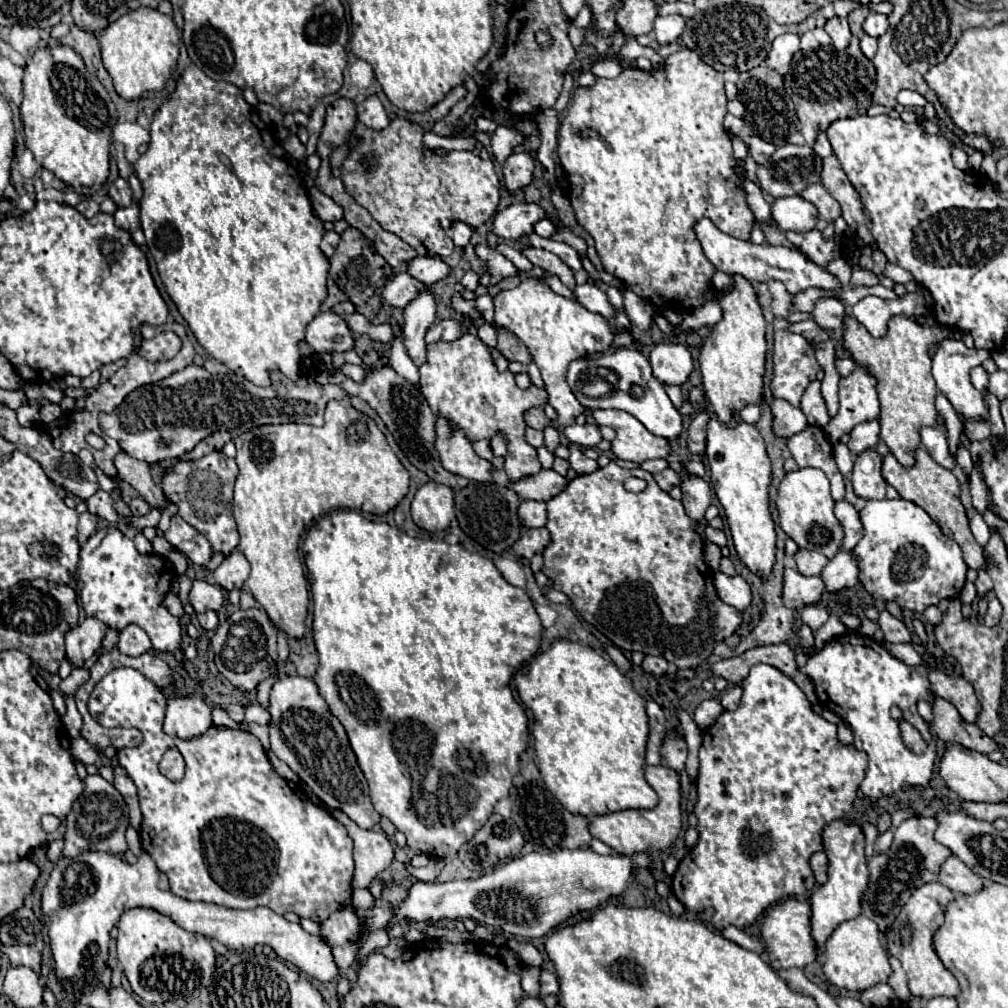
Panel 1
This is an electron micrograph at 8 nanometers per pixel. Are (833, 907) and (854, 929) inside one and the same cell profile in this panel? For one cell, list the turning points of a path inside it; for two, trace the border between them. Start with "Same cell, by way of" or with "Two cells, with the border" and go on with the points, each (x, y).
Two cells, with the border (821, 953), (832, 932), (842, 922), (853, 920), (860, 915)

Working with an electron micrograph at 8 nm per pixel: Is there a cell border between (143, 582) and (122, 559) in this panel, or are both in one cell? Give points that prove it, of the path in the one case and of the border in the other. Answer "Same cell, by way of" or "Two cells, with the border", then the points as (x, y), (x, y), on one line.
Same cell, by way of (139, 586), (125, 589)

